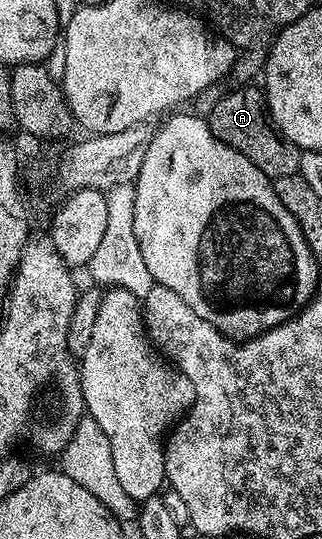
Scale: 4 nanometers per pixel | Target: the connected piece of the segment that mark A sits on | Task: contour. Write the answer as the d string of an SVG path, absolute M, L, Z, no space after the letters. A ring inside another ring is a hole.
M243 84L235 88L239 90L228 89L223 97L213 104L213 112L206 115L209 128L213 136L221 140L221 144L229 144L229 148L237 148L237 152L241 152L245 160L253 160L253 164L257 164L257 168L261 168L267 178L274 180L281 176L298 174L301 151L275 129L267 109L264 91L256 86Z

